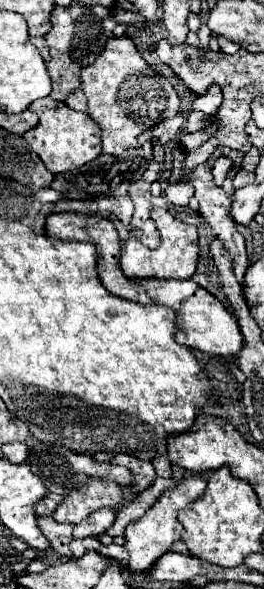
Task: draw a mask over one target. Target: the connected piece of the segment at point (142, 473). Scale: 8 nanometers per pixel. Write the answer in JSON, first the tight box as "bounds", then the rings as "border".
{"bounds":[110,455,157,489],"border":[[[116,455],[110,463],[114,463],[114,465],[124,465],[126,469],[130,469],[132,475],[134,475],[134,485],[136,485],[136,489],[138,489],[138,487],[146,489],[148,485],[152,485],[152,481],[157,477],[152,463],[144,463],[144,461],[136,459],[136,457]]]}

